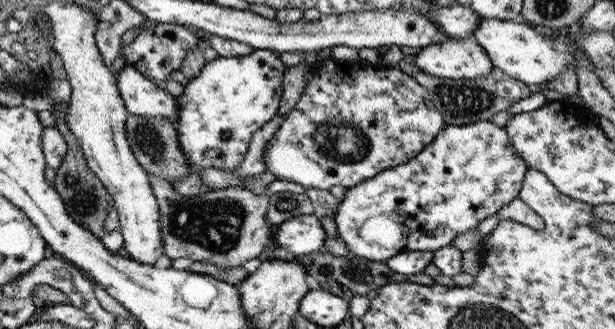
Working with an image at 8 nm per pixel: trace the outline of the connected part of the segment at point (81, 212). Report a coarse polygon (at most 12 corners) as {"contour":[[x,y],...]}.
{"contour":[[54,102],[68,149],[52,183],[66,214],[98,240],[112,198]]}

